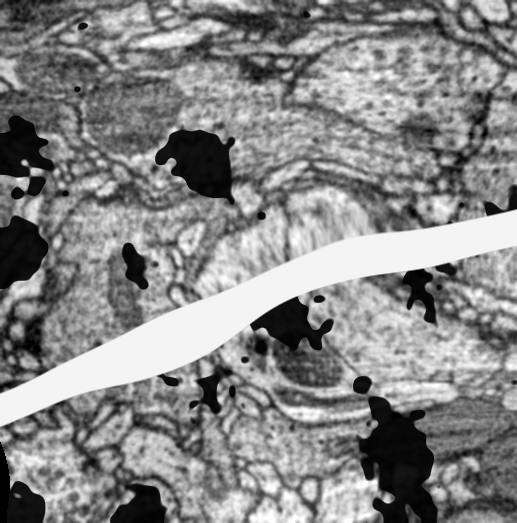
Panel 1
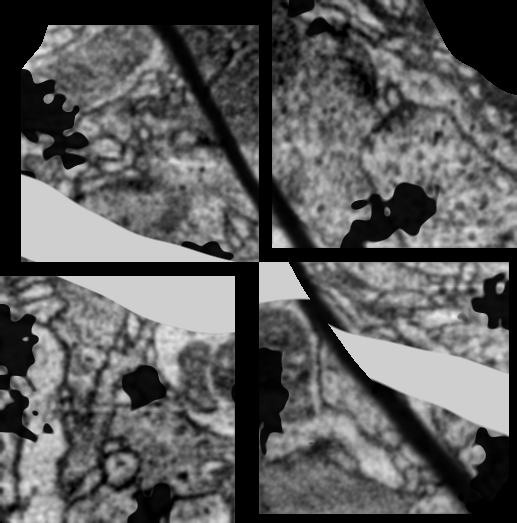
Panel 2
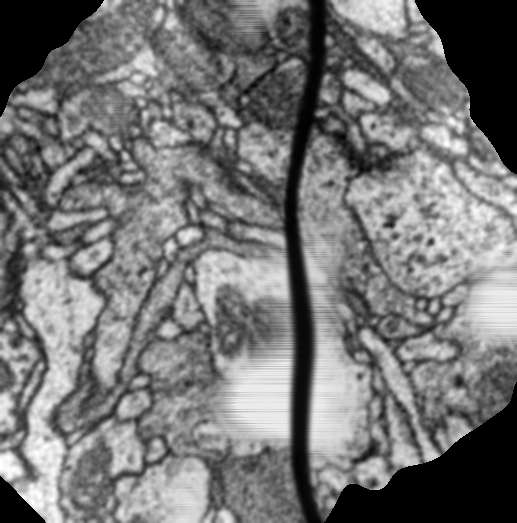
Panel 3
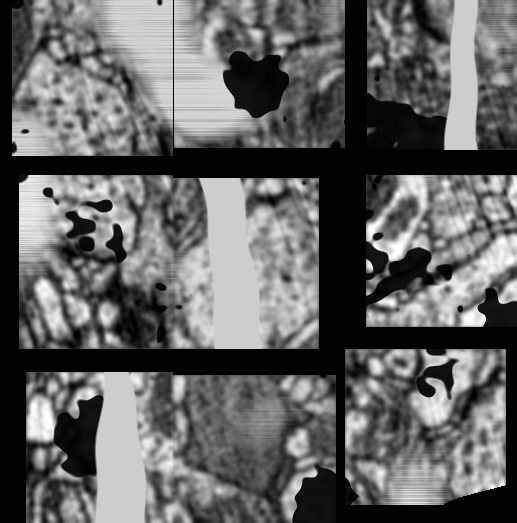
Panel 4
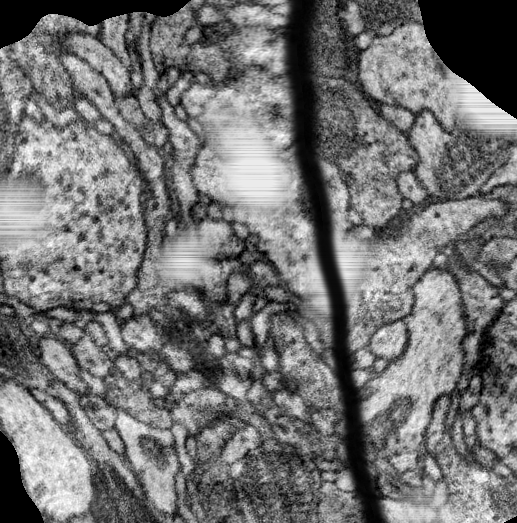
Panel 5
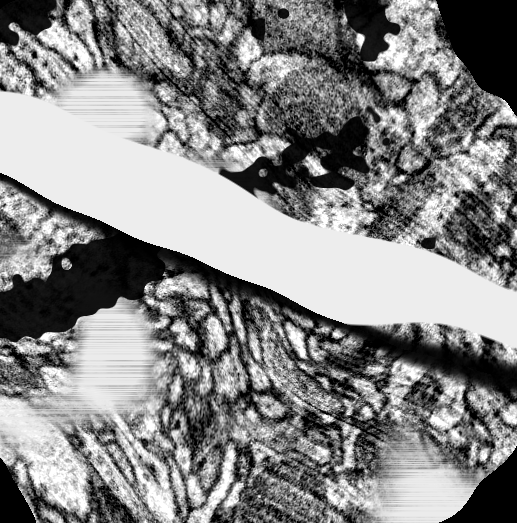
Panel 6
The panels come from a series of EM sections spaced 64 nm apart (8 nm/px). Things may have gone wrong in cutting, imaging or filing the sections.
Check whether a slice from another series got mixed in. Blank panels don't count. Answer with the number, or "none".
none

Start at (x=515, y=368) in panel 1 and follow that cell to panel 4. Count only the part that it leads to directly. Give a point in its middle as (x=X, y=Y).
(x=271, y=184)

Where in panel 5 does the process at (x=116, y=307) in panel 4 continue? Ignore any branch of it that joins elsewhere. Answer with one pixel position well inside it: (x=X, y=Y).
(x=128, y=366)

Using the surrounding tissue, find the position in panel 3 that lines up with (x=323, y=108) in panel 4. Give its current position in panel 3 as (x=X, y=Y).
(x=212, y=47)

